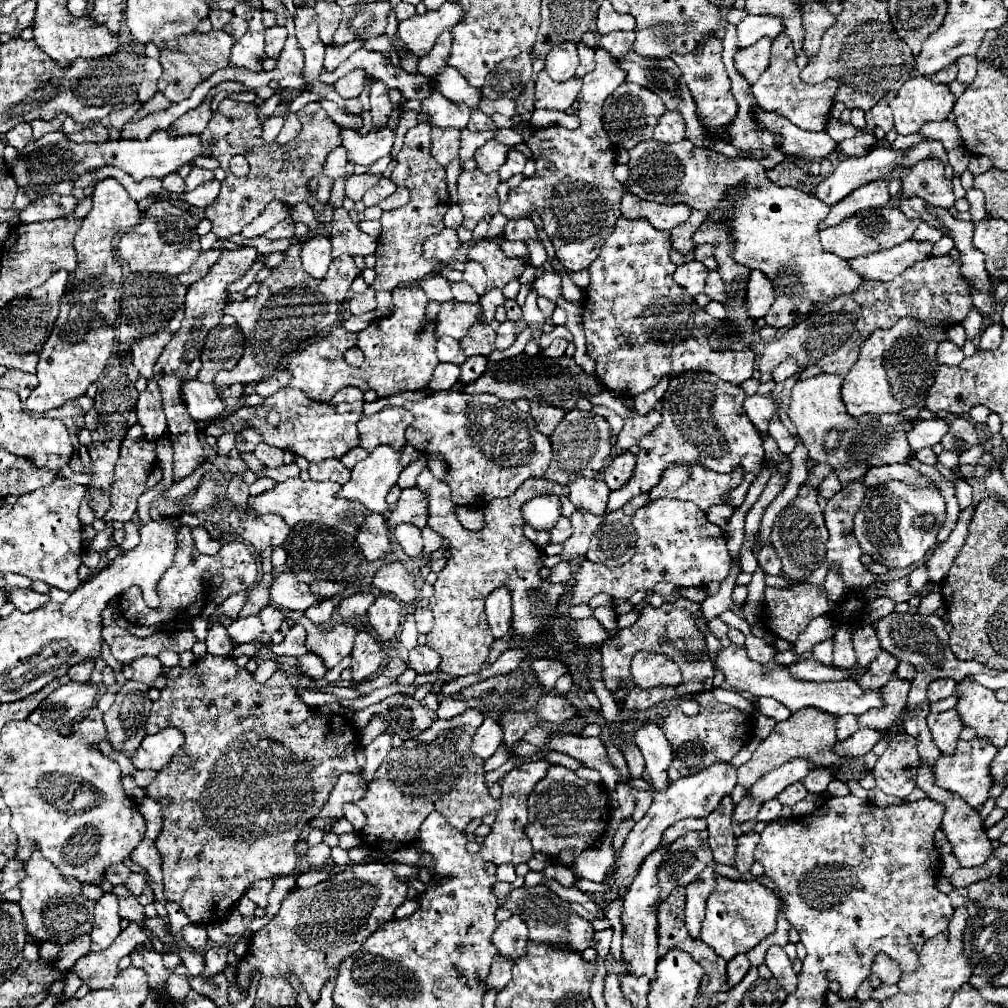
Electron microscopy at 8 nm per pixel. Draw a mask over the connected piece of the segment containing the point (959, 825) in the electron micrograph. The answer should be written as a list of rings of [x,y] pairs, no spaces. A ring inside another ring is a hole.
[[[920,766],[920,768],[918,768],[916,784],[918,784],[920,790],[926,792],[928,798],[932,798],[934,802],[942,802],[942,804],[946,806],[944,818],[942,818],[942,830],[944,830],[948,842],[952,844],[952,852],[954,852],[954,856],[958,858],[960,866],[964,866],[964,868],[982,866],[982,864],[988,860],[988,856],[994,852],[994,848],[992,848],[992,840],[986,836],[986,828],[984,828],[984,824],[982,824],[982,818],[980,818],[978,810],[970,808],[960,796],[954,796],[952,792],[946,792],[944,788],[938,788],[938,786],[934,784],[934,774],[932,774],[932,770],[926,768],[926,766]]]

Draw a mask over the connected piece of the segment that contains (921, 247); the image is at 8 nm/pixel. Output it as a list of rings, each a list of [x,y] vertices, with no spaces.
[[[908,240],[894,248],[874,252],[870,256],[858,256],[854,260],[848,260],[858,274],[870,280],[882,280],[888,282],[894,276],[902,274],[908,266],[928,258],[932,254],[932,242],[928,240]]]

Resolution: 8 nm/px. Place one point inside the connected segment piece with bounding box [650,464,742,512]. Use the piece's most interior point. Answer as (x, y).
(705, 488)

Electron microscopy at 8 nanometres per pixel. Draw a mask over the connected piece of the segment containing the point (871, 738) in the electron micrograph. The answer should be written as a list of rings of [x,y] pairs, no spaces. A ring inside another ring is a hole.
[[[860,728],[858,732],[854,732],[850,738],[846,740],[838,740],[834,746],[832,746],[832,752],[838,754],[838,756],[862,756],[866,752],[872,750],[872,746],[882,740],[886,736],[886,732],[874,732],[870,728]]]

